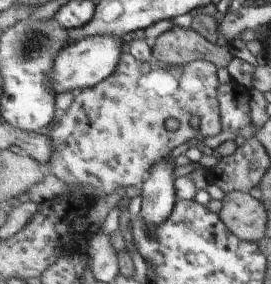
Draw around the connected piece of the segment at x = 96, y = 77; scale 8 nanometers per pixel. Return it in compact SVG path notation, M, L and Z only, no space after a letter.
M91 36L75 43L69 43L56 57L53 64L52 76L50 79L54 84L55 93L63 91L83 91L99 85L109 76L114 74L121 56L127 51L127 48L121 47L121 40L115 36Z

